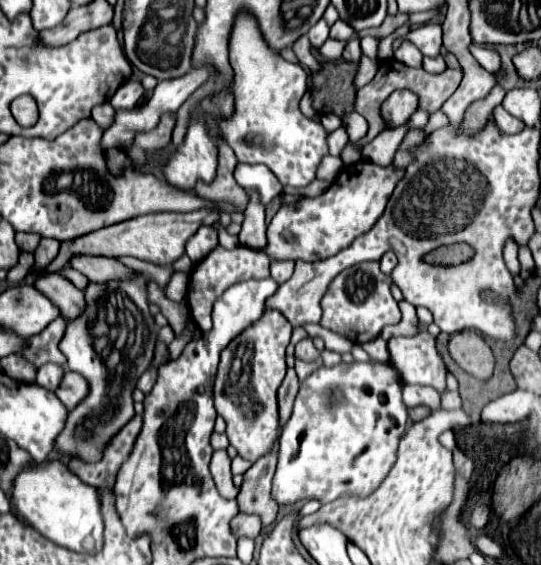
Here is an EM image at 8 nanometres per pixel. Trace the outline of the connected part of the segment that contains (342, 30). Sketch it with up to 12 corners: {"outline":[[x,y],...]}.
{"outline":[[343,20],[331,26],[331,36],[349,40],[355,30]]}

